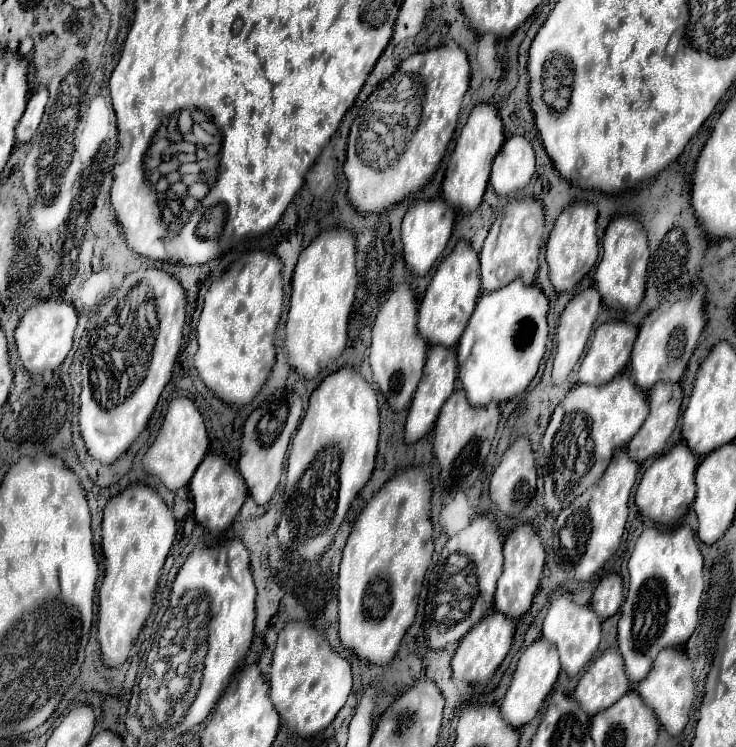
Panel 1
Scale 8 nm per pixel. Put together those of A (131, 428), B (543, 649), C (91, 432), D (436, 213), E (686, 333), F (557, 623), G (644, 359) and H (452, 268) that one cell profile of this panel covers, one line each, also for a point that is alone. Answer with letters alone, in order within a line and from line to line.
A C
B
D
E G
F
H

